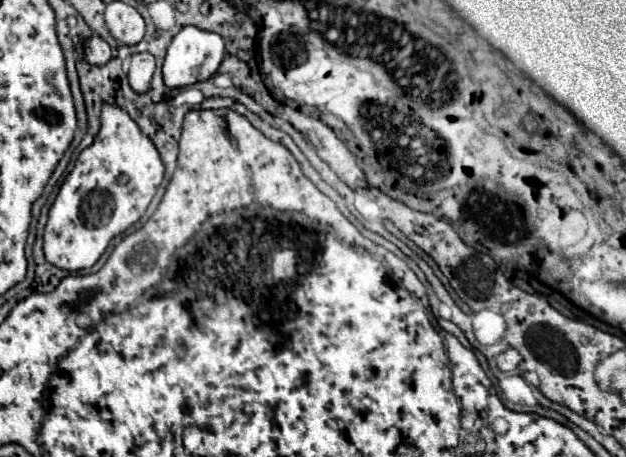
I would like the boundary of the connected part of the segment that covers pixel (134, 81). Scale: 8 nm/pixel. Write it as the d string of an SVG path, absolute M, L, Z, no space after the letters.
M148 52L134 54L128 70L128 80L134 92L146 92L154 74L154 56Z

